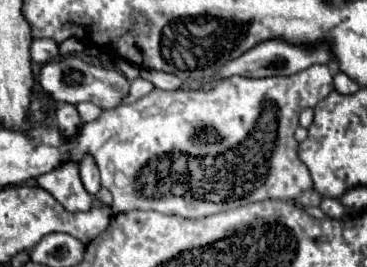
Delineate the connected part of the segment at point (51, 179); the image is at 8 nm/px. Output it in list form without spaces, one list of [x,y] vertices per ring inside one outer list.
[[[63,166],[63,170],[47,172],[37,178],[37,184],[51,192],[53,198],[69,212],[89,210],[93,206],[93,196],[83,188],[77,166]]]

